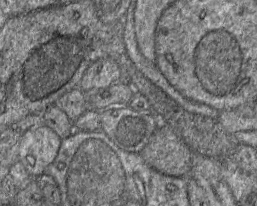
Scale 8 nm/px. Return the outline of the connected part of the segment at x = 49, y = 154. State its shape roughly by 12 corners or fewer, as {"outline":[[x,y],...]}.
{"outline":[[42,124],[25,131],[18,161],[33,177],[55,159],[61,138]]}

